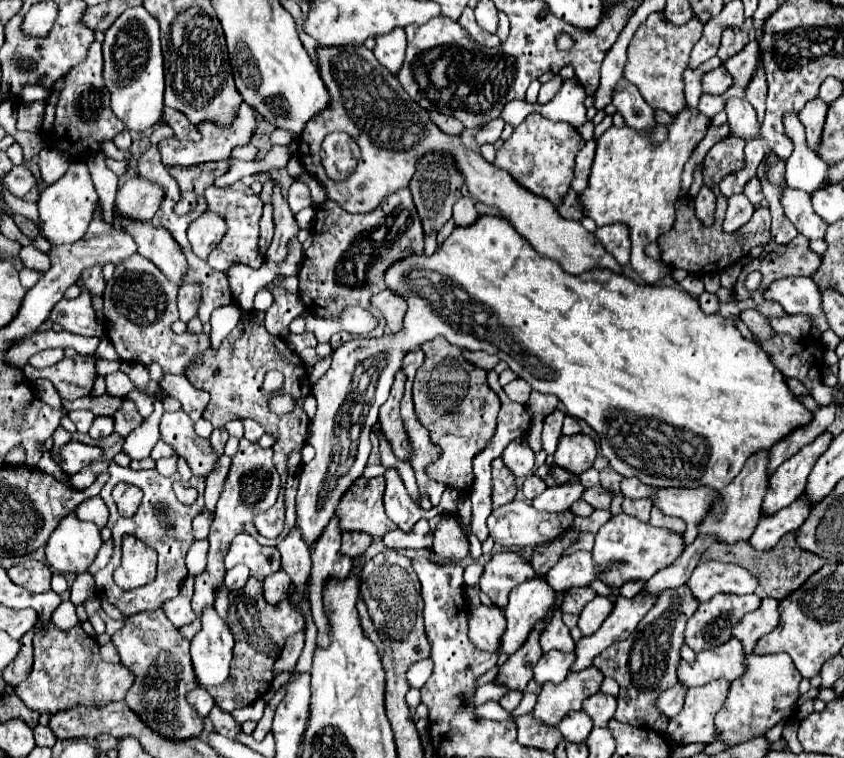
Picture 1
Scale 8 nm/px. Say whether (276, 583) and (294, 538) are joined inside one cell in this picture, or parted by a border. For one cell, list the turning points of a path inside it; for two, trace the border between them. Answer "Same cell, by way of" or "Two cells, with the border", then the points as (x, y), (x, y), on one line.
Two cells, with the border (281, 569), (285, 570), (294, 582), (295, 591), (290, 600)

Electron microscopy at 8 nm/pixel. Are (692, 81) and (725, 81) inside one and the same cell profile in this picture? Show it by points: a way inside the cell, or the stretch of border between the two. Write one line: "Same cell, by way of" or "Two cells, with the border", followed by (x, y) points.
Two cells, with the border (702, 93), (701, 78), (703, 77), (703, 74), (705, 74), (705, 72), (710, 72), (711, 70), (714, 70), (715, 68), (722, 66), (723, 64)

